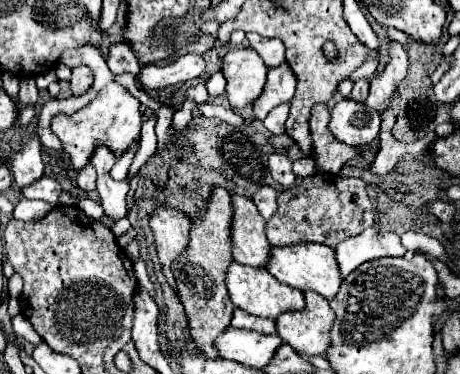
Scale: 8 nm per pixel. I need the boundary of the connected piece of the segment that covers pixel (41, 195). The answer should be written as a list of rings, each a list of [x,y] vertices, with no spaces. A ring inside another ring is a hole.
[[[41,177],[41,179],[33,181],[31,185],[23,187],[21,193],[27,199],[43,199],[43,201],[47,201],[51,205],[57,205],[57,199],[59,199],[59,193],[61,193],[61,185],[55,179],[51,179],[51,177]]]

